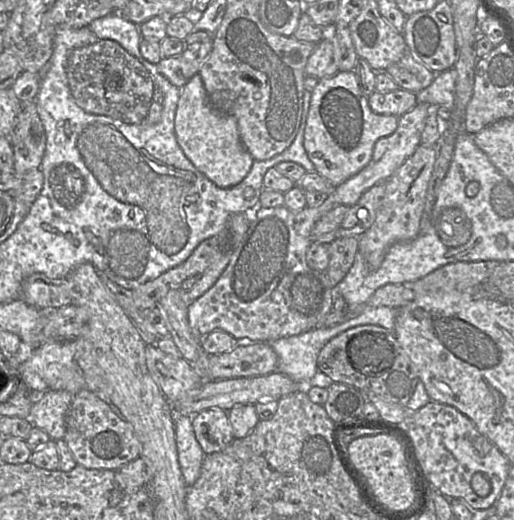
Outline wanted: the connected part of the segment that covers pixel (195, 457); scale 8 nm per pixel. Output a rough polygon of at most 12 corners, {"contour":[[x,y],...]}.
{"contour":[[173,407],[179,465],[190,487],[206,454],[195,437],[192,417]]}

